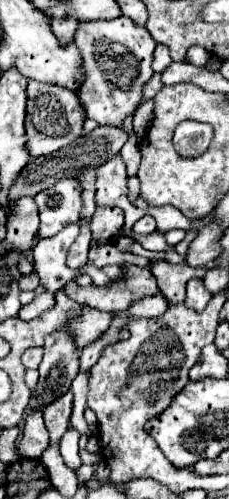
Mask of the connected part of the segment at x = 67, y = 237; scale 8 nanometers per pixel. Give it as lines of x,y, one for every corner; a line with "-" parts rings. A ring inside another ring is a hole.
71,224
51,238
39,238
39,242
35,244
33,248
35,272
39,274
45,286
61,288
73,278
73,272
65,264
65,254
73,244
73,240
77,238
77,234
79,224

